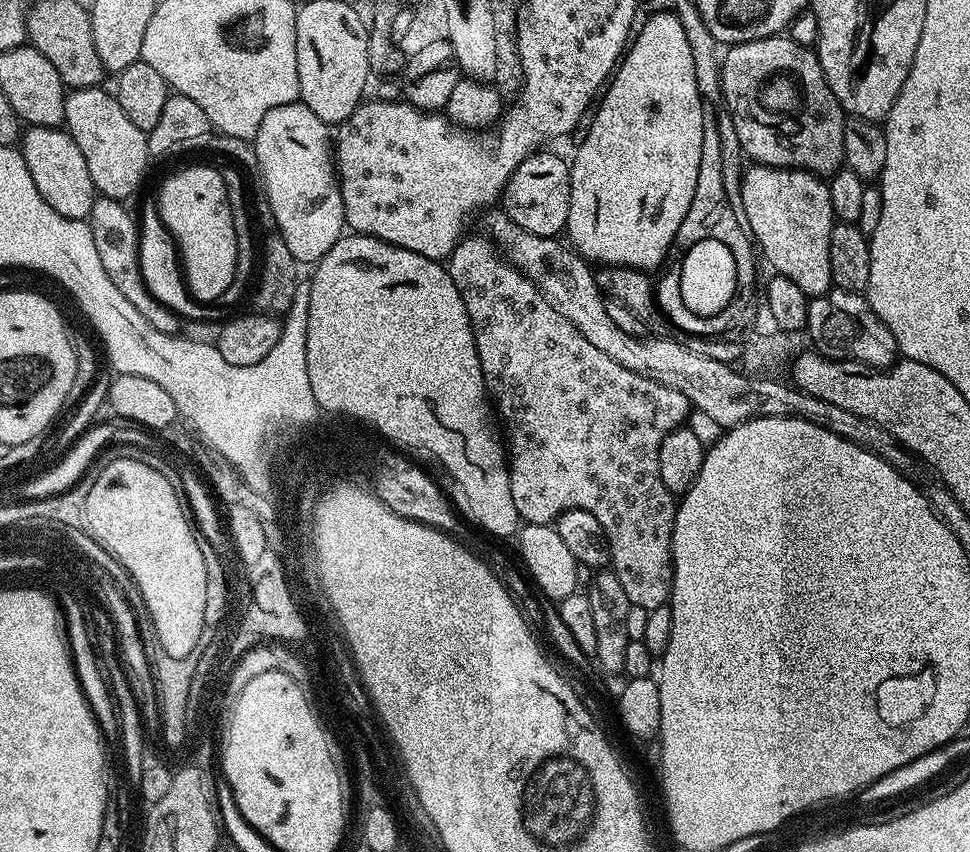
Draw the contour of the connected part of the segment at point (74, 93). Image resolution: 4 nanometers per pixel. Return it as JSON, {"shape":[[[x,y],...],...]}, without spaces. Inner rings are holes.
{"shape":[[[97,86],[95,88],[77,88],[69,91],[64,97],[64,123],[63,127],[74,138],[74,142],[78,142],[78,150],[82,150],[82,158],[86,158],[86,166],[90,170],[90,178],[94,182],[97,193],[102,196],[108,196],[112,200],[119,200],[121,202],[127,201],[127,196],[132,196],[140,188],[140,183],[144,180],[144,171],[148,168],[150,157],[148,154],[148,133],[143,132],[138,126],[134,126],[134,122],[130,122],[130,118],[126,118],[126,110],[122,110],[122,106],[116,101],[115,95],[111,91],[103,92],[103,87]]]}

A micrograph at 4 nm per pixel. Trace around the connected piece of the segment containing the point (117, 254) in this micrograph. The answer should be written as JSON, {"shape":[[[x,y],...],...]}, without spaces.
{"shape":[[[120,203],[117,208],[112,208],[112,212],[91,212],[87,222],[92,227],[98,259],[101,260],[110,282],[114,282],[114,286],[118,286],[122,298],[126,298],[126,302],[130,302],[130,306],[134,306],[134,310],[138,310],[138,314],[142,314],[142,318],[146,318],[146,322],[150,322],[150,326],[154,326],[154,330],[162,330],[162,334],[171,336],[177,335],[181,331],[181,317],[167,306],[160,304],[154,294],[147,289],[146,282],[143,281],[142,270],[139,266],[140,234],[137,217],[133,213],[131,216],[127,212],[127,207]]]}

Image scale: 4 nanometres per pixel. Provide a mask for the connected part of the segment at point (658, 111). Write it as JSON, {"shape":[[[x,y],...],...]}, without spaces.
{"shape":[[[675,11],[656,12],[645,19],[640,33],[634,36],[629,43],[618,67],[613,71],[590,119],[587,121],[588,133],[584,141],[576,148],[576,157],[571,157],[568,173],[570,174],[570,214],[568,215],[568,227],[566,236],[572,239],[571,247],[578,250],[579,255],[589,262],[595,262],[600,266],[611,266],[613,268],[638,268],[641,270],[659,269],[665,263],[664,255],[668,247],[672,248],[676,235],[683,218],[690,208],[691,199],[694,196],[694,188],[698,181],[698,166],[701,161],[701,149],[703,128],[706,123],[704,117],[704,105],[706,100],[698,90],[698,82],[694,74],[694,54],[690,54],[688,39],[689,31],[684,30],[681,17]]]}

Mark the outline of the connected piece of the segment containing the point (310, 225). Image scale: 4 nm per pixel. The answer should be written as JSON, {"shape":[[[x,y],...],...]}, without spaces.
{"shape":[[[303,102],[287,104],[286,106],[274,106],[274,110],[270,110],[270,114],[266,114],[266,118],[262,118],[262,126],[258,126],[254,137],[254,145],[255,144],[256,160],[260,163],[260,176],[264,179],[264,192],[268,195],[268,208],[272,211],[273,218],[276,219],[276,228],[280,231],[281,238],[284,239],[285,245],[283,244],[283,247],[286,249],[289,257],[291,257],[297,265],[299,265],[298,263],[309,264],[309,266],[319,264],[320,259],[339,242],[341,236],[345,235],[346,232],[344,203],[342,202],[340,181],[334,163],[334,140],[330,135],[329,125],[324,124],[322,118],[318,118],[318,114],[314,114],[314,110],[307,108]]]}

